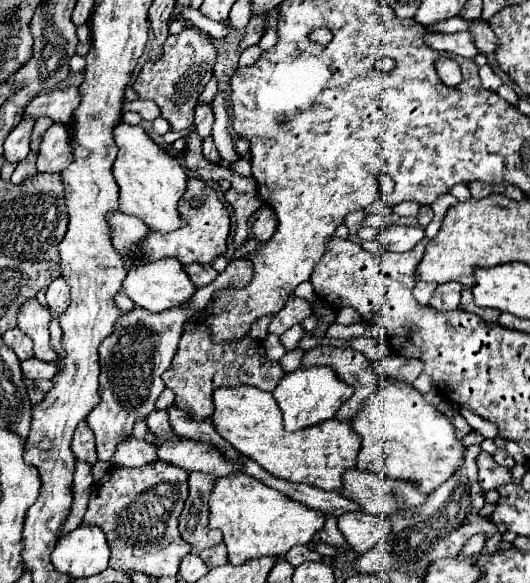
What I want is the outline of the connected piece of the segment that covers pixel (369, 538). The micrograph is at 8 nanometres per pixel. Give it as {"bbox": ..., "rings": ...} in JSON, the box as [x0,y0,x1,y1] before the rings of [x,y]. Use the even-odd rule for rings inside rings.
{"bbox":[338,511,392,553],"rings":[[[358,511],[338,517],[338,529],[356,553],[366,553],[392,533],[392,523],[388,517]]]}

